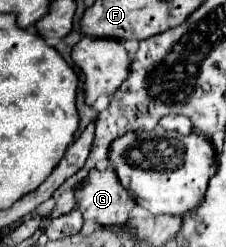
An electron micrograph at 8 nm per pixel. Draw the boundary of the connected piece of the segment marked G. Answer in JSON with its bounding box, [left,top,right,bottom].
[76,169,134,227]

